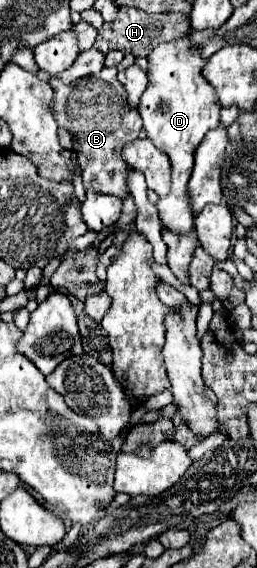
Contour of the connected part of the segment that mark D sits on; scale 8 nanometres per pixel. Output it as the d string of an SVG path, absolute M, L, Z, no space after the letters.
M187 37L173 41L173 43L161 43L155 47L155 51L149 53L149 85L141 95L139 103L139 115L143 119L147 137L153 141L153 145L161 151L165 151L171 159L171 191L167 197L157 201L157 211L161 217L163 227L169 231L175 231L177 235L187 235L187 231L193 229L193 209L191 209L191 197L187 191L187 183L193 171L193 153L197 145L203 141L205 133L219 123L219 101L215 99L213 87L203 79L201 69L205 61L199 57L199 49L191 47L191 41Z

